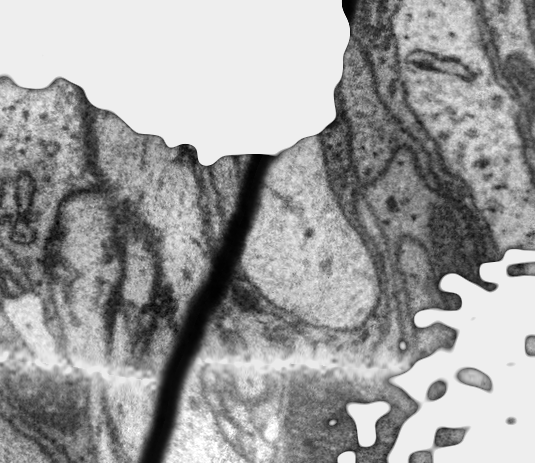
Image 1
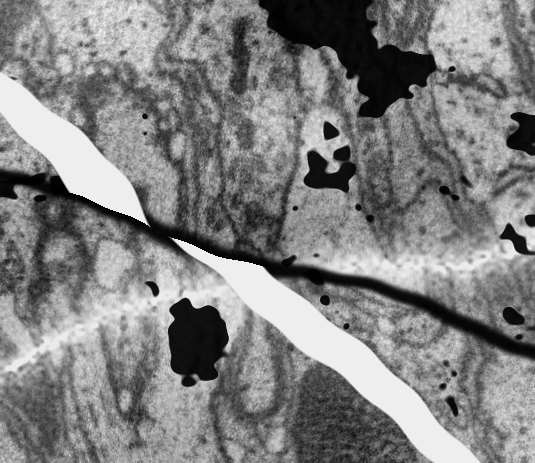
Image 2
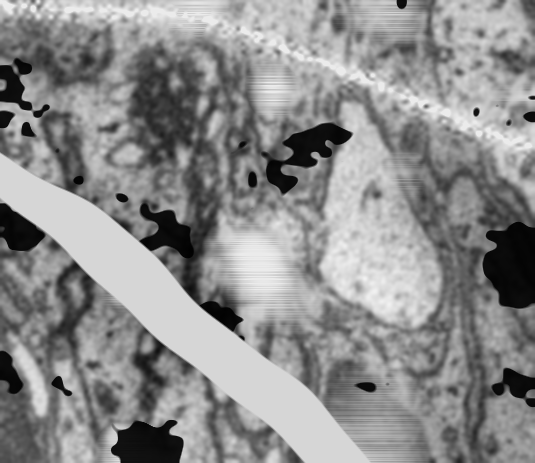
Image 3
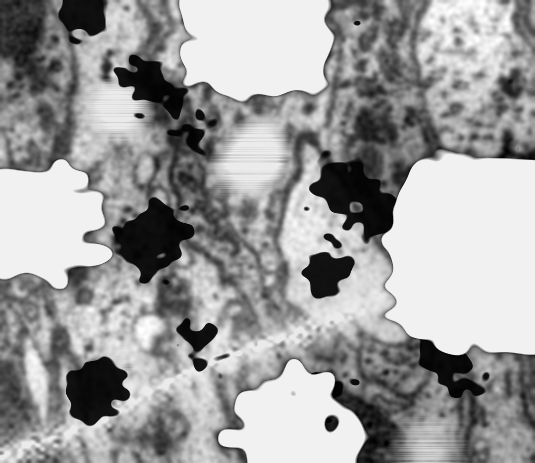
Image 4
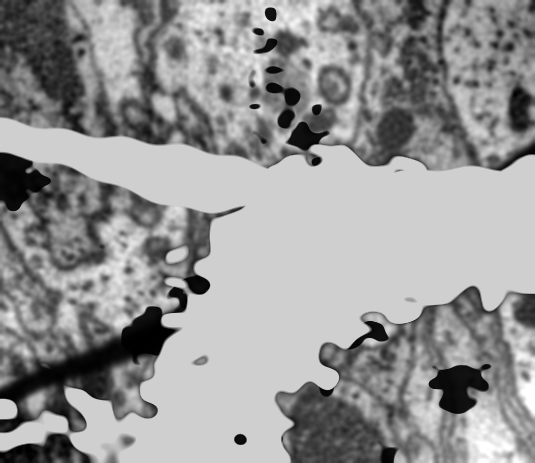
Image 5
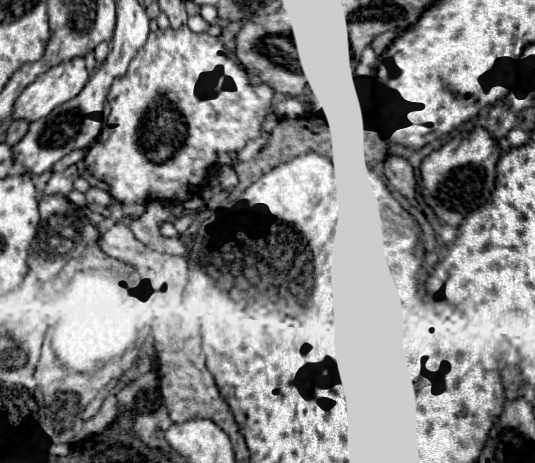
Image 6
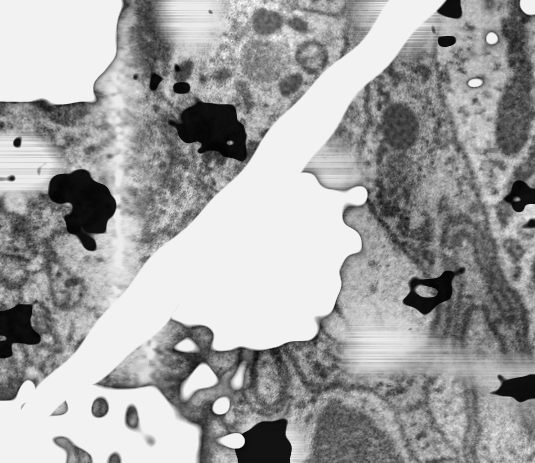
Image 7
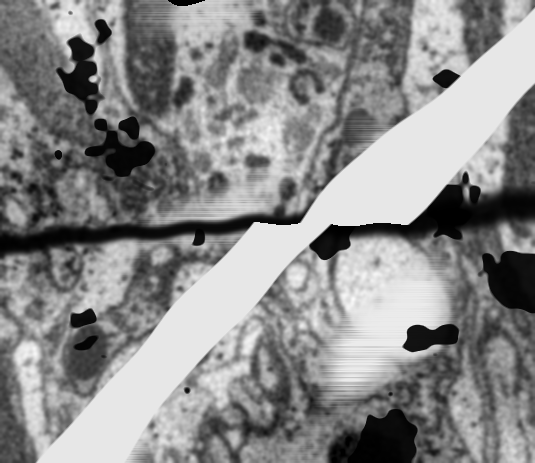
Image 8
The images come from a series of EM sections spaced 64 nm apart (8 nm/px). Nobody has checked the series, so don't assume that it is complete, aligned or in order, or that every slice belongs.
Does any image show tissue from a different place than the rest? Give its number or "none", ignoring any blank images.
6

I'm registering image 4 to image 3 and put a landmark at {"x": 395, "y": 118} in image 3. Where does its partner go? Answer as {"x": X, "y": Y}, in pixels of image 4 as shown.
{"x": 353, "y": 145}

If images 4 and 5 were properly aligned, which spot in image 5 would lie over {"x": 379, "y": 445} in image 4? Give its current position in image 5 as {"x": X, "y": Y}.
{"x": 361, "y": 443}

